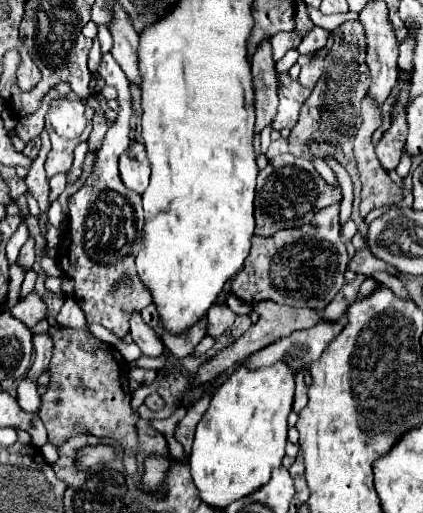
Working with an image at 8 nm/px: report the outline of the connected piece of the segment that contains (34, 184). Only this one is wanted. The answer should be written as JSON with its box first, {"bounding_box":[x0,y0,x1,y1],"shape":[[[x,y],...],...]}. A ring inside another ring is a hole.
{"bounding_box":[26,129,50,237],"shape":[[[46,129],[40,133],[40,139],[42,139],[42,149],[40,149],[38,157],[34,159],[30,171],[28,171],[26,185],[28,185],[28,191],[36,197],[38,205],[40,205],[40,217],[38,217],[40,219],[40,231],[42,231],[42,237],[46,237],[48,207],[50,207],[50,201],[48,201],[50,185],[48,185],[48,177],[46,177],[46,171],[44,171],[44,161],[46,161],[46,155],[50,151],[50,137],[48,137]]]}

